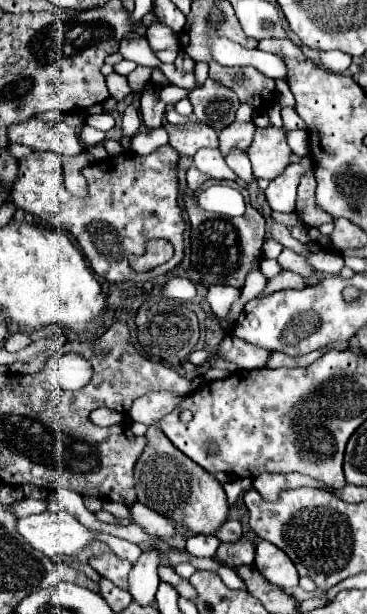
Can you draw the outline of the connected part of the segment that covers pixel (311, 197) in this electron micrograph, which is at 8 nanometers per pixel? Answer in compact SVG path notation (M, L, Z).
M307 172L301 178L299 192L297 192L297 214L303 218L303 222L307 226L313 226L313 228L317 228L323 222L333 222L333 216L317 206L315 188L317 188L315 176L313 176L313 172Z

